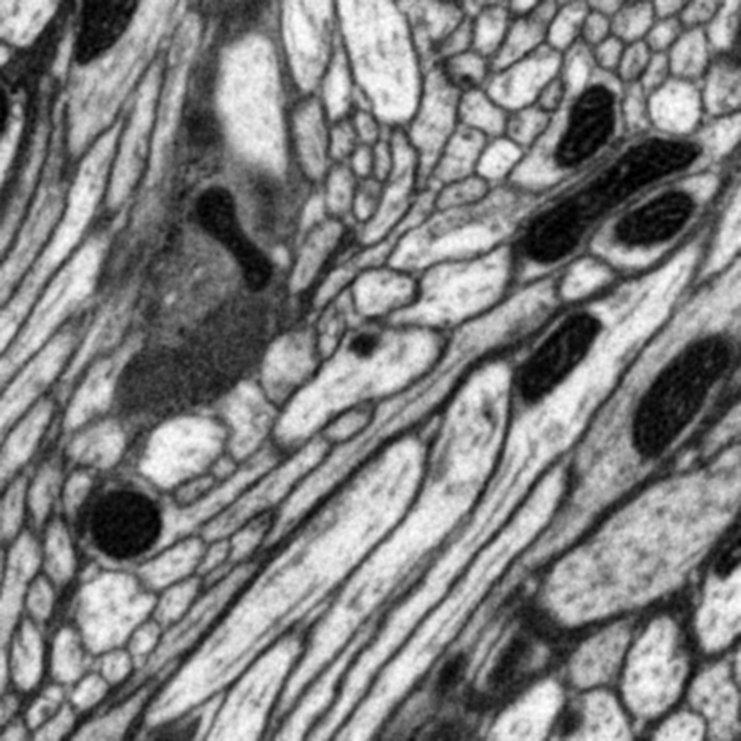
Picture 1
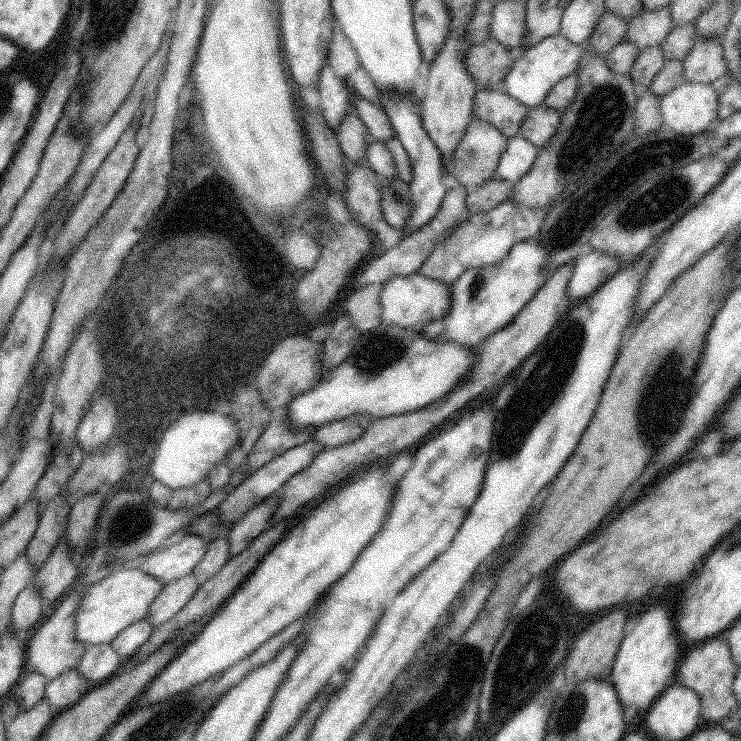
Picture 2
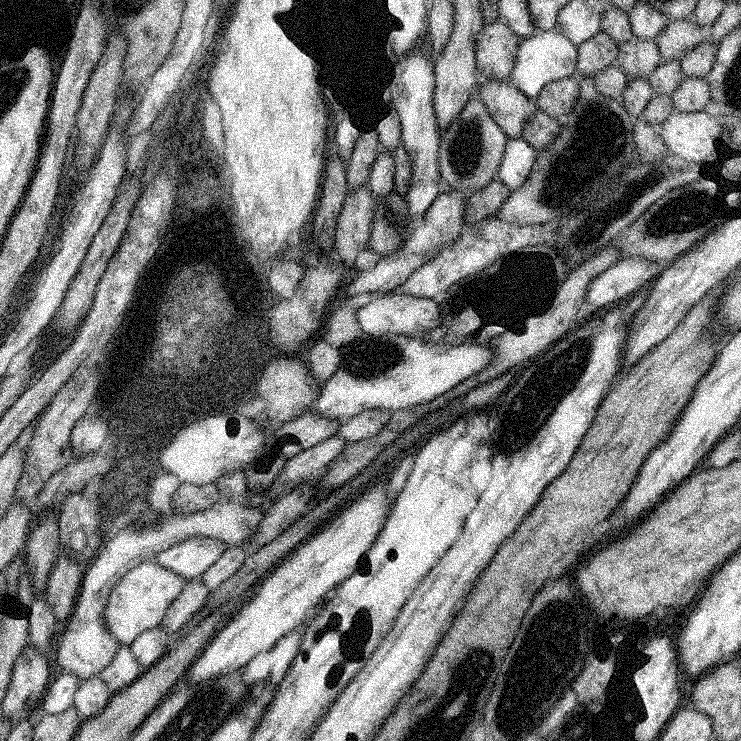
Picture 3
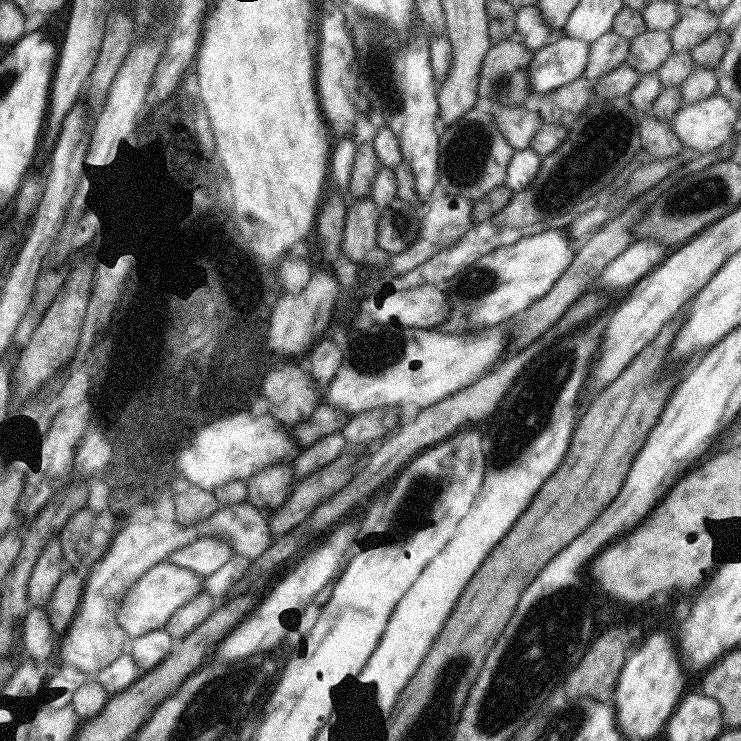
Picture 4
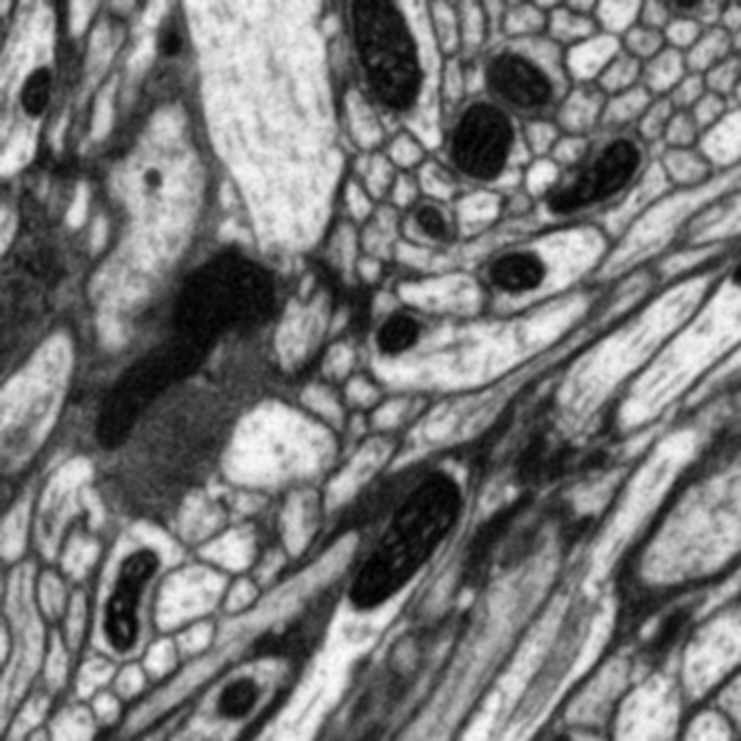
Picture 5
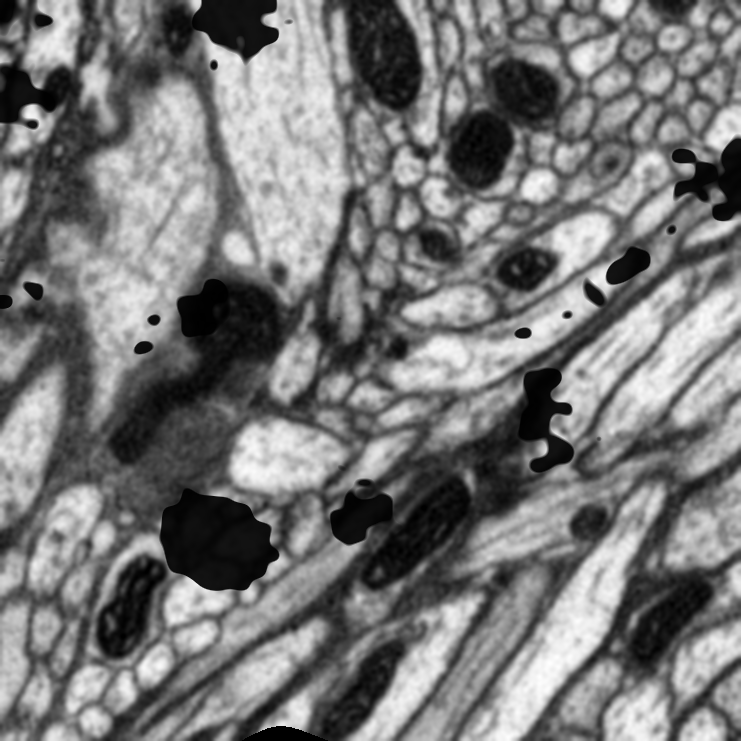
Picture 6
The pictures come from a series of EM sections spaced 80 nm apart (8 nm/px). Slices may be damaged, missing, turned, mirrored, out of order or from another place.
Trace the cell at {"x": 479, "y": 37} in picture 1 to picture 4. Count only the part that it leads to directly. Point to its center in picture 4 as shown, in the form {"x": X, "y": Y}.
{"x": 531, "y": 28}

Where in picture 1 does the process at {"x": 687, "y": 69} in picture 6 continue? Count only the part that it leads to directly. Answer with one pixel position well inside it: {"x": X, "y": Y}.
{"x": 669, "y": 0}

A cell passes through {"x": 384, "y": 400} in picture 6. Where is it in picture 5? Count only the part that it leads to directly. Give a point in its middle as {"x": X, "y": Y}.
{"x": 361, "y": 392}

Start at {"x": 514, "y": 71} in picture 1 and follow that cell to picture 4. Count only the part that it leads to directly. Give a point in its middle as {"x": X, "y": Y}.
{"x": 555, "y": 66}

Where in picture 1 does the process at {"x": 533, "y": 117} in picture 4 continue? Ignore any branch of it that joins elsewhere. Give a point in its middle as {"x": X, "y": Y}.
{"x": 477, "y": 110}

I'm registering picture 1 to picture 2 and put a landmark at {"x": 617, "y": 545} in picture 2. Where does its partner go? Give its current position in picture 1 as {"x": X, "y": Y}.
{"x": 618, "y": 552}

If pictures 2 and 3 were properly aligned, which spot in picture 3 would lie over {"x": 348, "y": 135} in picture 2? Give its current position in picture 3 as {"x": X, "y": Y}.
{"x": 356, "y": 142}

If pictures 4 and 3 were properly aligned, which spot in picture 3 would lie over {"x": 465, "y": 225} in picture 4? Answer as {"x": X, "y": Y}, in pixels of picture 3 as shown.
{"x": 469, "y": 227}

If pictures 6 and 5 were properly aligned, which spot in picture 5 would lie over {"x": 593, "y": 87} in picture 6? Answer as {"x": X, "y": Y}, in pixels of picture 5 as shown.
{"x": 602, "y": 87}

